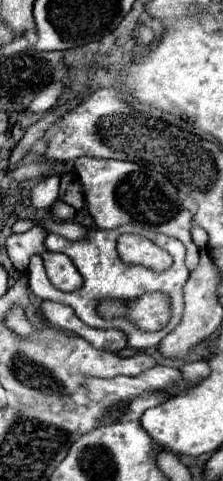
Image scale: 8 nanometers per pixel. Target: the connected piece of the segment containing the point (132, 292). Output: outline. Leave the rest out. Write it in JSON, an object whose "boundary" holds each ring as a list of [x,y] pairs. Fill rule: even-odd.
{"boundary":[[[122,226],[122,228],[116,228],[116,230],[96,230],[96,228],[90,228],[86,232],[86,238],[82,240],[66,240],[58,234],[48,234],[46,240],[44,240],[44,246],[46,250],[56,250],[56,252],[62,252],[66,256],[72,258],[74,266],[78,268],[78,272],[82,274],[84,278],[84,284],[82,288],[78,288],[76,292],[60,292],[58,288],[54,288],[46,276],[46,270],[44,270],[44,264],[42,264],[42,258],[40,256],[32,256],[30,260],[30,266],[28,266],[28,284],[30,284],[30,290],[42,298],[42,300],[54,300],[54,302],[62,302],[62,304],[68,304],[74,308],[74,312],[78,314],[78,318],[94,328],[120,328],[126,332],[128,336],[128,346],[130,348],[136,348],[136,350],[146,350],[150,346],[156,346],[160,344],[160,340],[170,334],[176,324],[180,322],[182,318],[182,308],[184,308],[184,302],[182,302],[182,286],[184,282],[188,280],[188,270],[184,266],[184,246],[176,240],[176,238],[168,238],[164,234],[156,234],[156,232],[150,232],[150,230],[144,230],[144,228],[136,228],[136,226]],[[120,234],[140,234],[144,238],[150,238],[156,246],[164,248],[172,258],[174,258],[174,264],[166,270],[166,272],[160,272],[160,274],[154,274],[152,270],[148,268],[142,268],[142,266],[126,266],[120,258],[118,258],[118,252],[116,252],[116,240]],[[148,292],[164,292],[168,298],[170,298],[170,306],[172,304],[178,304],[178,308],[172,308],[172,318],[170,322],[166,324],[166,328],[162,330],[156,330],[156,332],[144,332],[142,328],[136,328],[136,324],[132,320],[128,320],[126,316],[120,316],[120,318],[112,318],[112,320],[106,320],[98,314],[98,306],[102,300],[118,300],[118,302],[132,302]]]}

